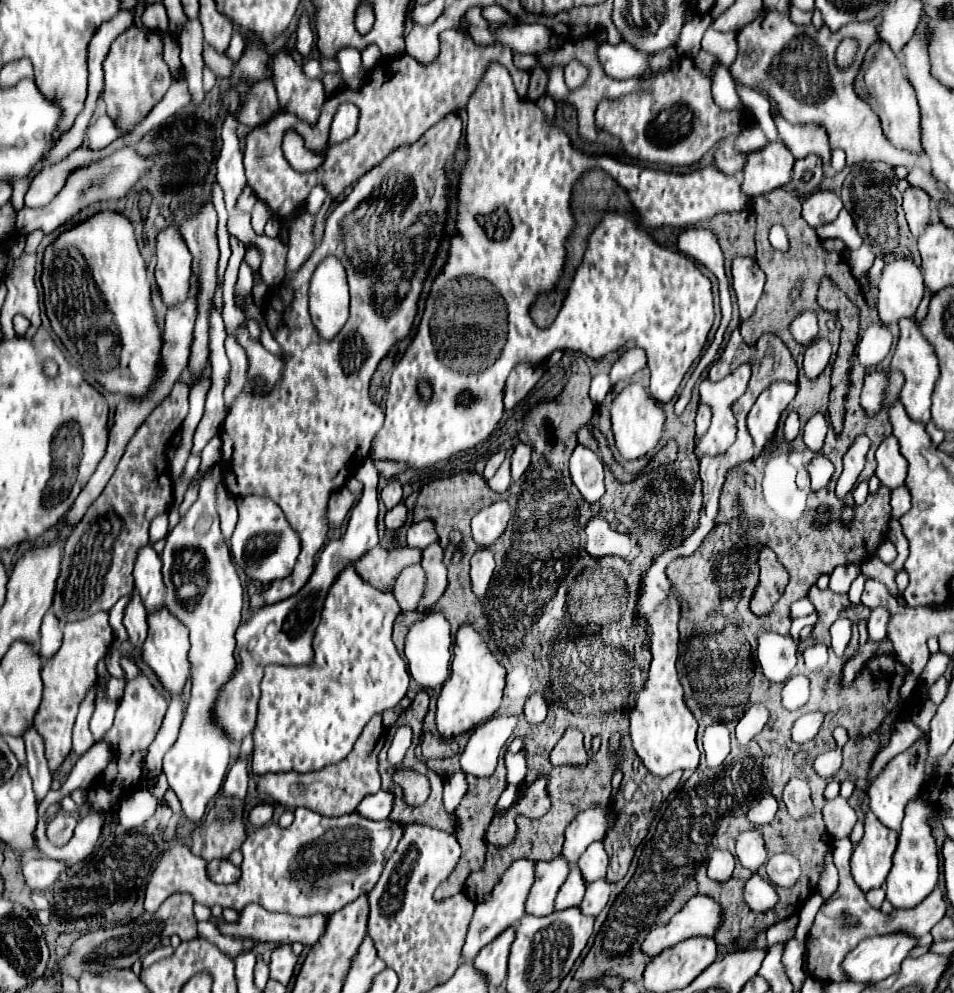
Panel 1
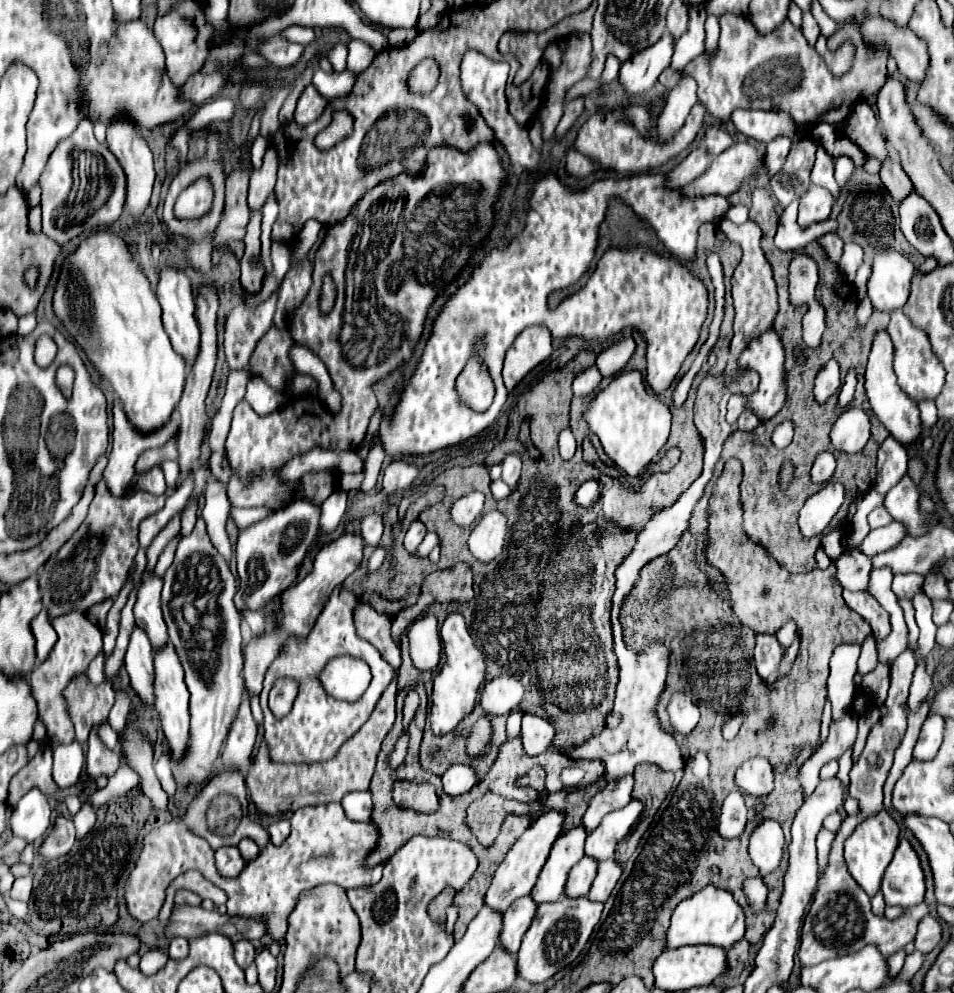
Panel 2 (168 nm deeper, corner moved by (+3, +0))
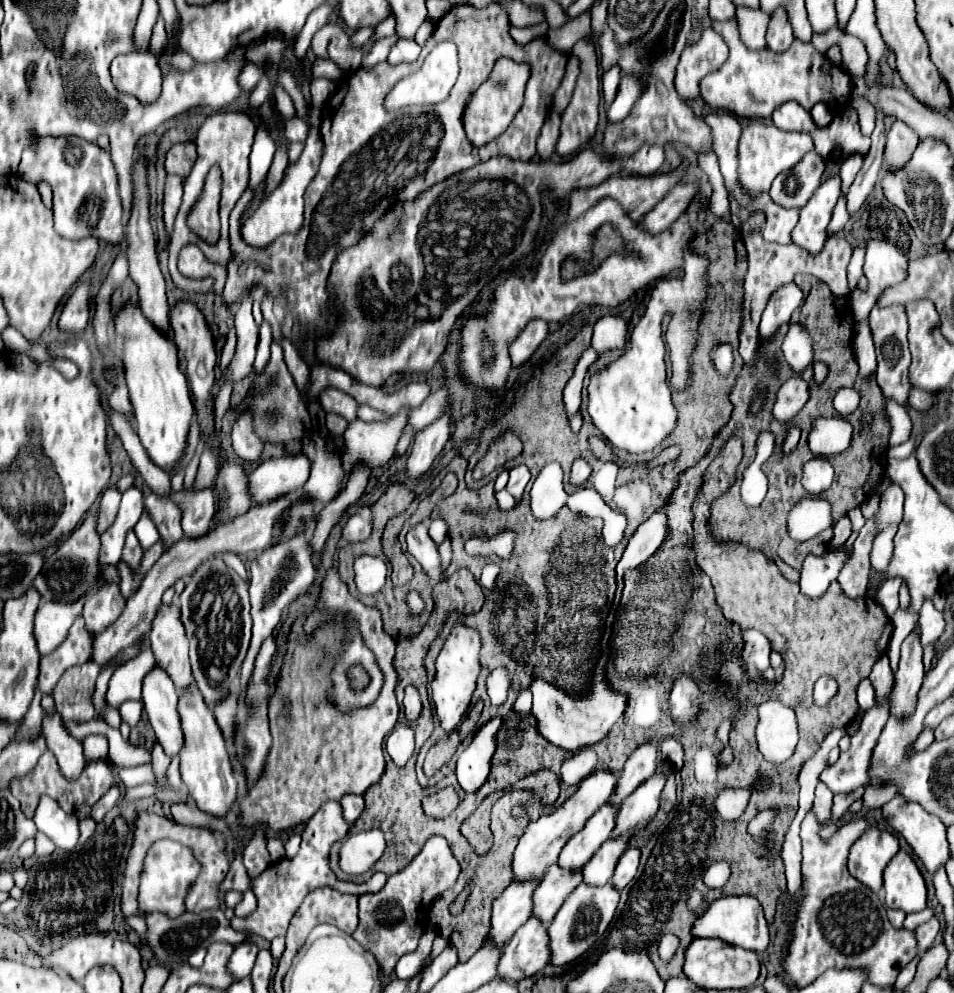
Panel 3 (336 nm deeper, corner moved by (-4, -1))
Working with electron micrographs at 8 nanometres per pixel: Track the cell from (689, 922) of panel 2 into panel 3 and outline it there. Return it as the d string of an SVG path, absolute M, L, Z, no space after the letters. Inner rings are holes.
M732 895L732 897L720 897L708 903L702 915L696 915L692 925L692 937L694 939L720 939L728 945L736 945L748 951L762 953L768 945L768 923L764 919L762 907L756 899L750 895Z

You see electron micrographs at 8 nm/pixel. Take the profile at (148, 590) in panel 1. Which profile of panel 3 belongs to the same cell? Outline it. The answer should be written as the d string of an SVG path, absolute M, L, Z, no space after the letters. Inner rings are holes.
M162 603L148 633L156 663L170 675L176 689L184 689L194 683L188 663L188 639L180 621L176 603Z

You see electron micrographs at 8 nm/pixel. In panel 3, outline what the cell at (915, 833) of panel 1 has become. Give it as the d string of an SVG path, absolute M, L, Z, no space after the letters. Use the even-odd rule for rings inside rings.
M900 849L884 871L886 905L906 913L926 909L926 883L914 859Z

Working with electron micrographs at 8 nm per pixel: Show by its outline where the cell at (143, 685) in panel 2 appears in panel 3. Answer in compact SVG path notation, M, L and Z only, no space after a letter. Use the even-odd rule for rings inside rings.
M154 665L154 669L142 681L142 703L166 755L178 755L182 743L180 719L176 715L178 693L172 679L168 679L164 669L158 665Z

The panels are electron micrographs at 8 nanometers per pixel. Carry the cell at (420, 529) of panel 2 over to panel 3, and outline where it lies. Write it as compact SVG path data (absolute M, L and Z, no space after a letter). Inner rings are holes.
M422 521L408 531L406 545L408 545L408 553L424 567L426 573L432 573L440 567L438 547L428 535L428 521Z

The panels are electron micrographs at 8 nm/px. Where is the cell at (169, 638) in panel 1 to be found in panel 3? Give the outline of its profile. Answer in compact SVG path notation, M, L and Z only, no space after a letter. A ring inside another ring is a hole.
M194 685L186 687L184 691L178 691L178 715L184 733L184 743L180 749L180 773L182 781L188 787L188 795L194 799L200 811L208 815L224 815L236 801L238 779L232 771L222 731L216 725L212 711L206 707L200 691Z

